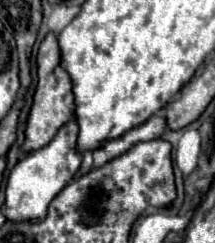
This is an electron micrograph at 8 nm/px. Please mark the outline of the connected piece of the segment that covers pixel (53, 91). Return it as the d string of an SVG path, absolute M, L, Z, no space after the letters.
M52 33L44 37L44 41L38 47L36 55L36 91L32 97L32 107L26 117L26 129L24 129L24 143L20 145L22 153L36 151L50 143L54 135L60 131L62 125L66 125L72 119L74 113L74 95L70 93L70 77L66 77L66 71L58 65L58 41Z

